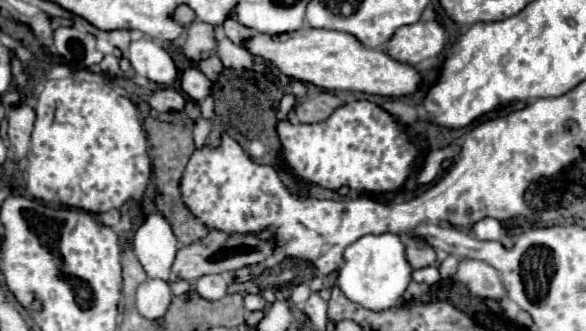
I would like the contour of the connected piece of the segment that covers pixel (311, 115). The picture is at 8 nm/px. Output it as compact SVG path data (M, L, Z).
M320 93L296 105L296 117L302 123L320 123L326 121L336 107L342 105L342 99L334 93Z

